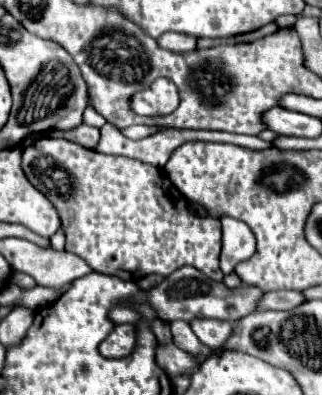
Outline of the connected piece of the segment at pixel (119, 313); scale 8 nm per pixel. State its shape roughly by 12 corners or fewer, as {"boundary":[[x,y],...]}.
{"boundary":[[118,306],[110,312],[116,324],[138,322],[138,312]]}

